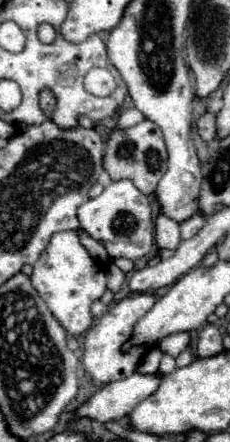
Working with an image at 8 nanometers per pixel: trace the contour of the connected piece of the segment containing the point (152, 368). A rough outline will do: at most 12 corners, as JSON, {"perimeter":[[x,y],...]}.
{"perimeter":[[154,347],[140,363],[138,371],[156,373],[162,351]]}

